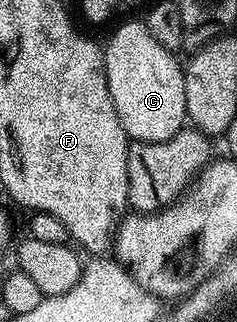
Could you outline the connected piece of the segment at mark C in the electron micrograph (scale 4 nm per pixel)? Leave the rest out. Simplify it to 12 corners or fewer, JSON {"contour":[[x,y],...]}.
{"contour":[[140,20],[103,52],[129,139],[165,142],[186,122],[177,55]]}

